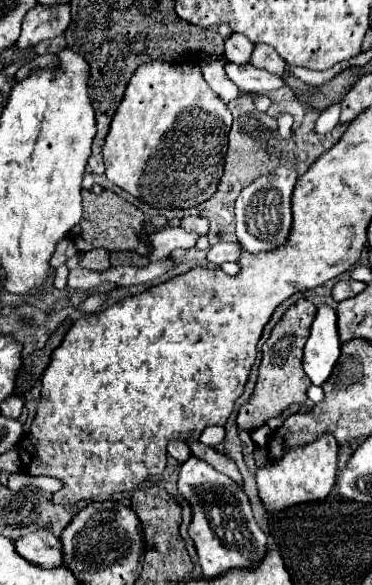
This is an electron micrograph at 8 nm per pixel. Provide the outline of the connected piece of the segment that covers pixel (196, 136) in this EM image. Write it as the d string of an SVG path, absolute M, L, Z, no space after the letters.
M143 63L131 75L111 119L102 150L105 177L149 207L195 207L217 189L229 129L231 111L207 85L199 65Z

